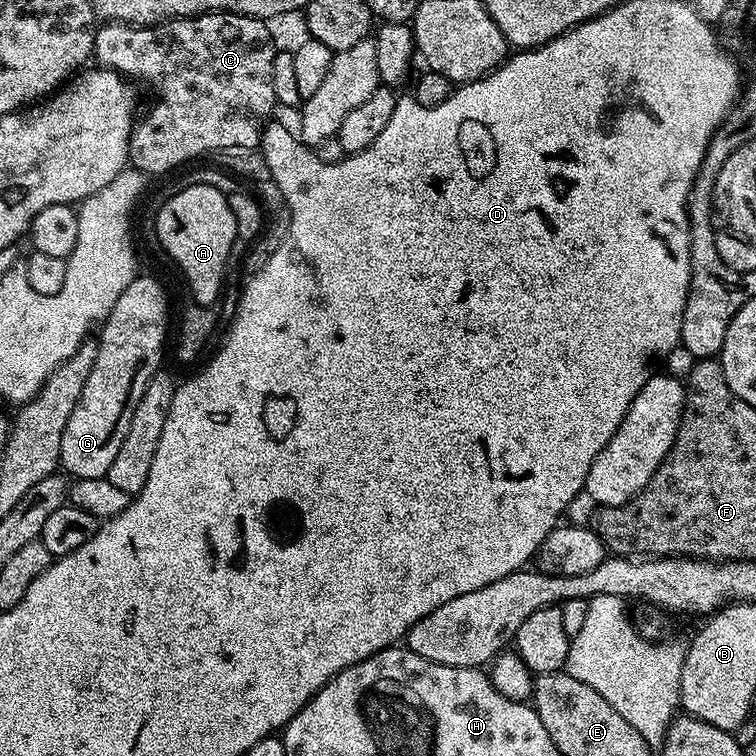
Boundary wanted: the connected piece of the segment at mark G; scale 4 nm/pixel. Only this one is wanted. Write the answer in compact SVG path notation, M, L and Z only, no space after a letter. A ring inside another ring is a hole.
M137 275L118 294L118 302L104 317L99 332L94 370L90 370L90 378L82 386L82 398L78 398L78 406L74 406L74 414L62 430L60 468L78 480L108 475L110 462L118 455L126 430L130 430L134 406L138 406L146 382L161 367L164 339L168 336L168 296L163 286L152 276Z

